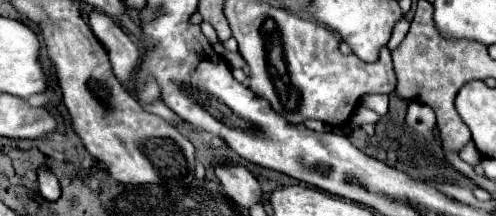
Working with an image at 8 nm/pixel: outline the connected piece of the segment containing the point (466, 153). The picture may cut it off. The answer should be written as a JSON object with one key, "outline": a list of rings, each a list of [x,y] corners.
{"outline":[[[471,140],[464,148],[462,148],[459,152],[459,157],[470,164],[472,167],[474,167],[479,159],[480,159],[480,154],[477,151],[475,144]]]}

